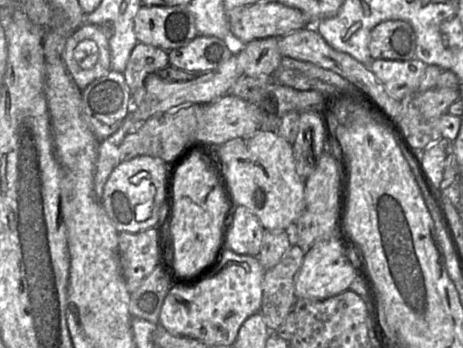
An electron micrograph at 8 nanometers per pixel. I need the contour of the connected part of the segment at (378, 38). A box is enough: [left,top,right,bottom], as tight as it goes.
[369,20,416,59]

